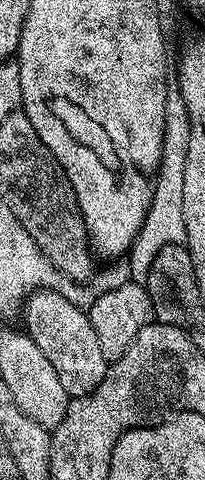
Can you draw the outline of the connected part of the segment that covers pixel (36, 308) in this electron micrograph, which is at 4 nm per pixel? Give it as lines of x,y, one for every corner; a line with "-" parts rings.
41,291
30,296
23,305
23,317
25,313
24,328
29,338
47,355
51,367
55,367
55,375
59,375
59,383
63,383
63,391
67,391
70,398
85,397
105,378
107,362
103,351
99,351
99,339
95,339
95,329
91,327
88,312
82,306
73,301
68,301
59,291

